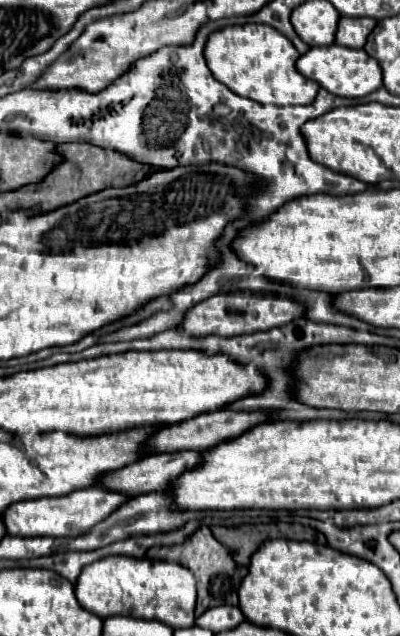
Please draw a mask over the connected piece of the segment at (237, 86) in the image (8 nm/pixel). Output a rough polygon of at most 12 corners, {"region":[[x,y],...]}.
{"region":[[266,24],[226,26],[204,48],[216,80],[272,106],[306,106],[320,86]]}

